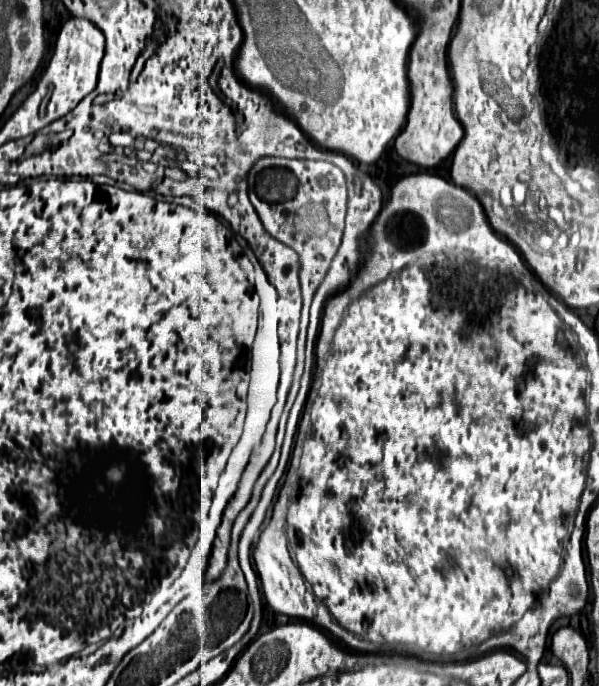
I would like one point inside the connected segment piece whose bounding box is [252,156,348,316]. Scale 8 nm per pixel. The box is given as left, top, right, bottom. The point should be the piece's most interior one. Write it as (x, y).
(312, 222)

